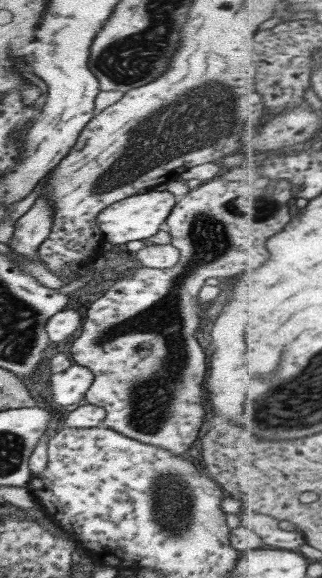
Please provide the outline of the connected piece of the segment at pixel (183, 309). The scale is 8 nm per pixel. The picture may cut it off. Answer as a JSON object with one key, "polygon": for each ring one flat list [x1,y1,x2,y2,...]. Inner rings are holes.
{"polygon":[[240,175,231,176,228,182,207,180,206,184,202,182,200,186,181,195,163,222,171,245,178,249,176,264,166,269,140,266,129,269,90,304,86,310,82,331,78,338,72,341,69,351,74,362,85,366,92,374,93,381,84,400,92,406,104,409,105,417,101,426,126,438,158,446,176,455,192,446,204,418,202,382,206,370,206,356,202,354,202,348,194,338,200,322,201,308,196,295,206,278,220,280,220,276,234,276,242,270,256,270,270,258,270,252,266,250,266,240,282,232,284,226,292,220,288,202,295,194,292,194,293,184,286,179,273,179,267,183,266,190,274,192,274,202,278,206,268,218,260,218,255,214,246,216,226,210,226,202,232,200,232,192,240,190]]}

